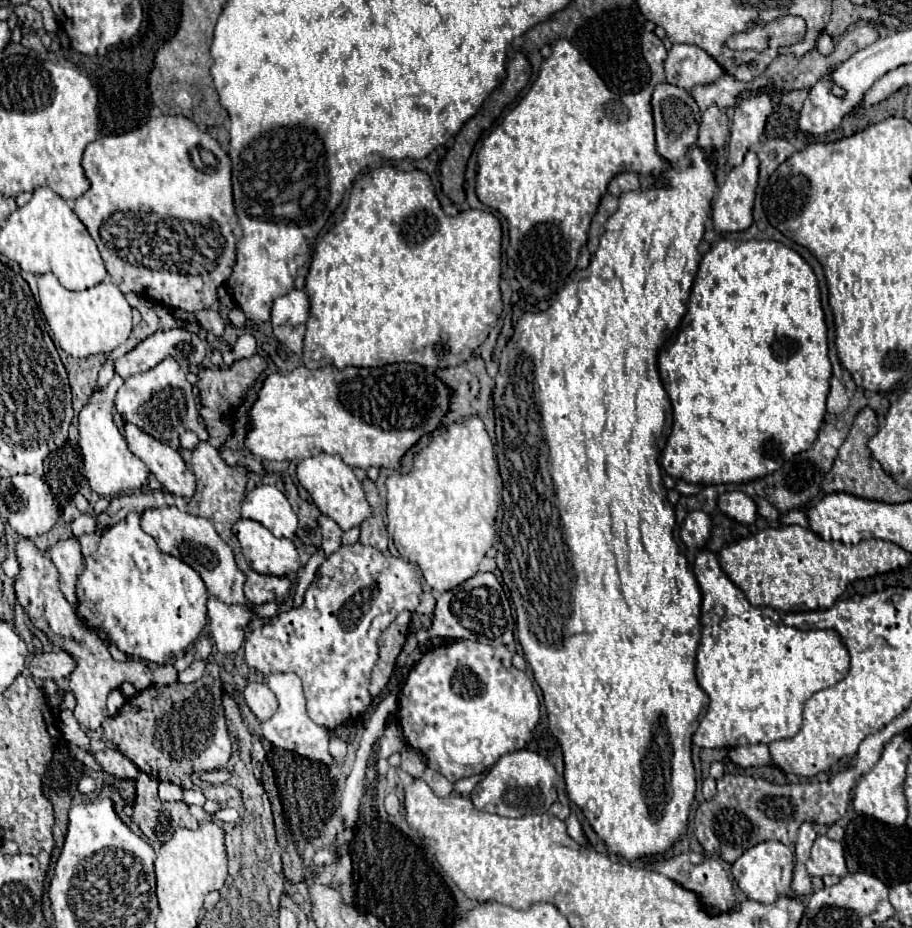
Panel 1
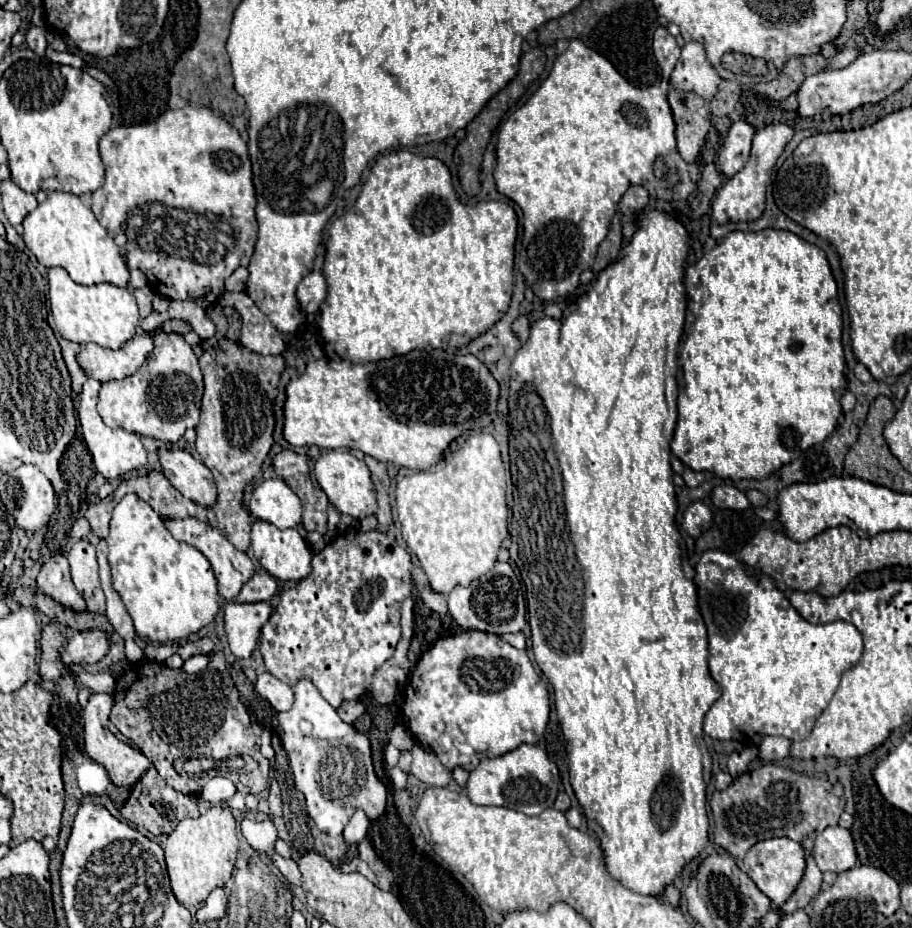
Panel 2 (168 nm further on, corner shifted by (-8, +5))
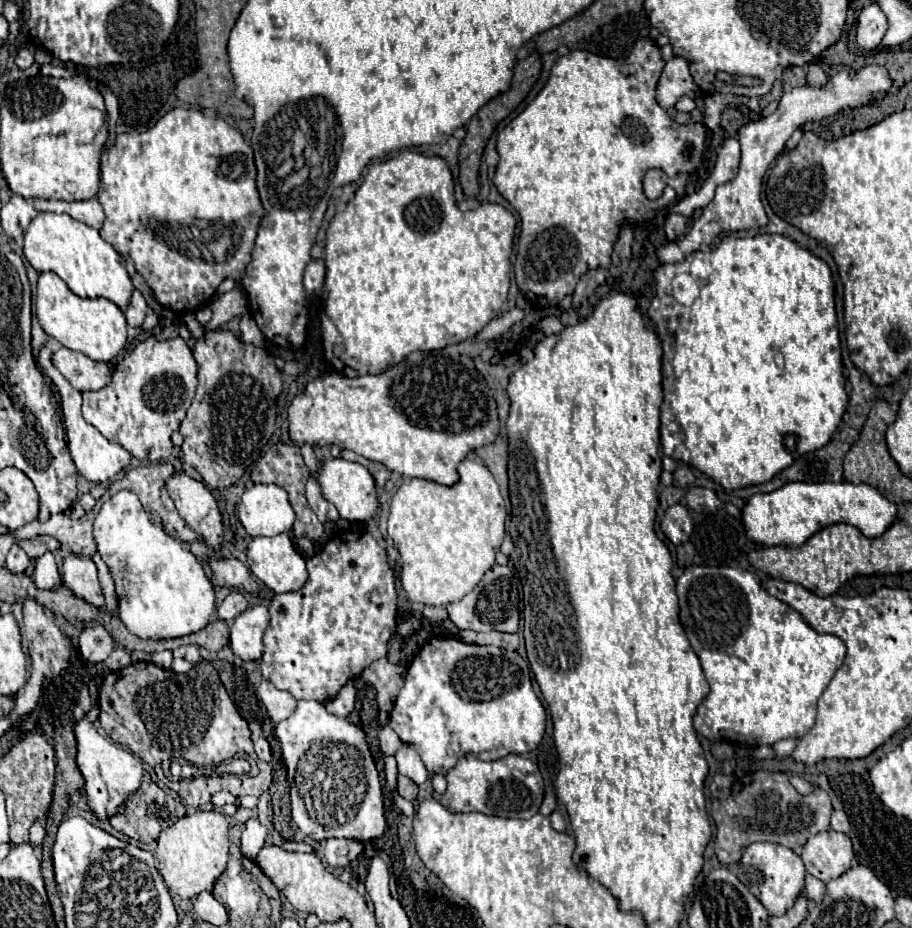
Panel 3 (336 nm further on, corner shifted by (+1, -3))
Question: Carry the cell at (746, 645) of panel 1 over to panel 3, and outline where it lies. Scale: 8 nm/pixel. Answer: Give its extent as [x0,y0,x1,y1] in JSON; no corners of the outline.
[676,564,846,747]

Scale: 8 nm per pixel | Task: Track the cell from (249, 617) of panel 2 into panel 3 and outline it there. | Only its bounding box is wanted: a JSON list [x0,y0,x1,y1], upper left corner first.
[230,606,270,660]

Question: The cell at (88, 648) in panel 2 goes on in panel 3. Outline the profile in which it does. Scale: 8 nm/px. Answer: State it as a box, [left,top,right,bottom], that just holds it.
[78,626,114,664]

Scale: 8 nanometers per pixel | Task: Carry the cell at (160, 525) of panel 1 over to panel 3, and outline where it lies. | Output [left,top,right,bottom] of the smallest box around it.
[208,558,260,594]

